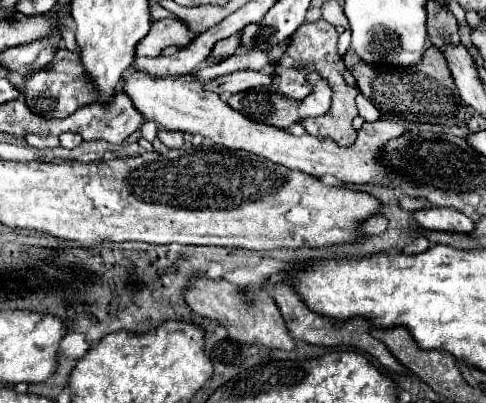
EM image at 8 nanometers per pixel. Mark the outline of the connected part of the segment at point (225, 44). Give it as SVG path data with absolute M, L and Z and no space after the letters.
M233 35L233 37L229 37L229 39L223 39L223 41L219 41L219 43L213 47L211 59L213 59L215 63L219 63L219 61L223 61L225 57L231 57L237 47L239 47L239 35Z

